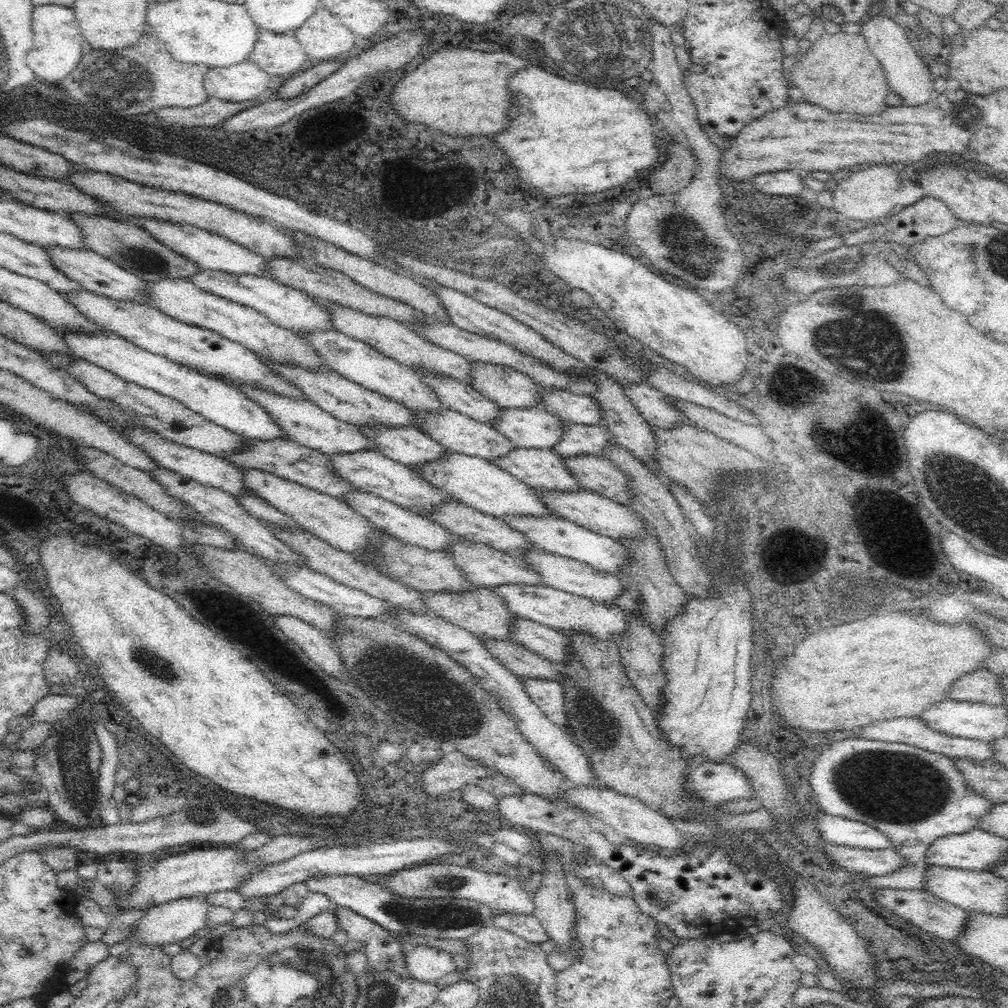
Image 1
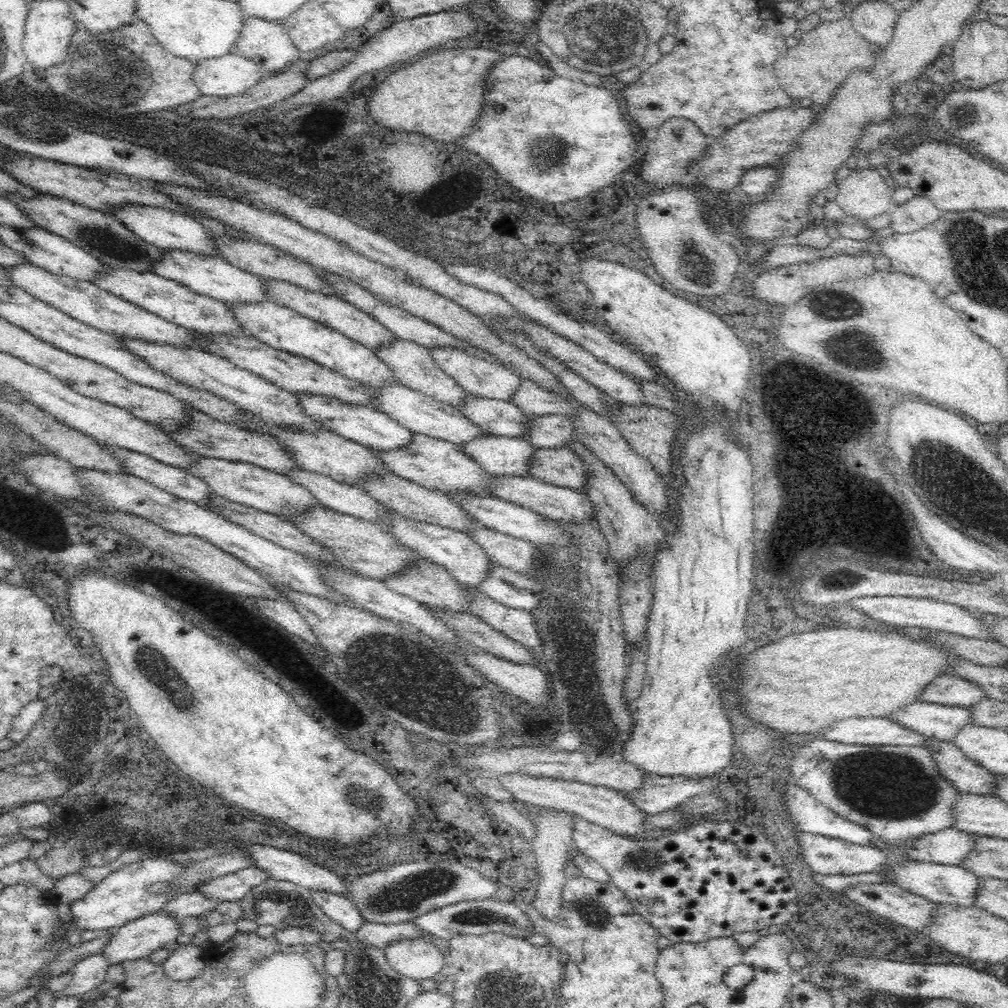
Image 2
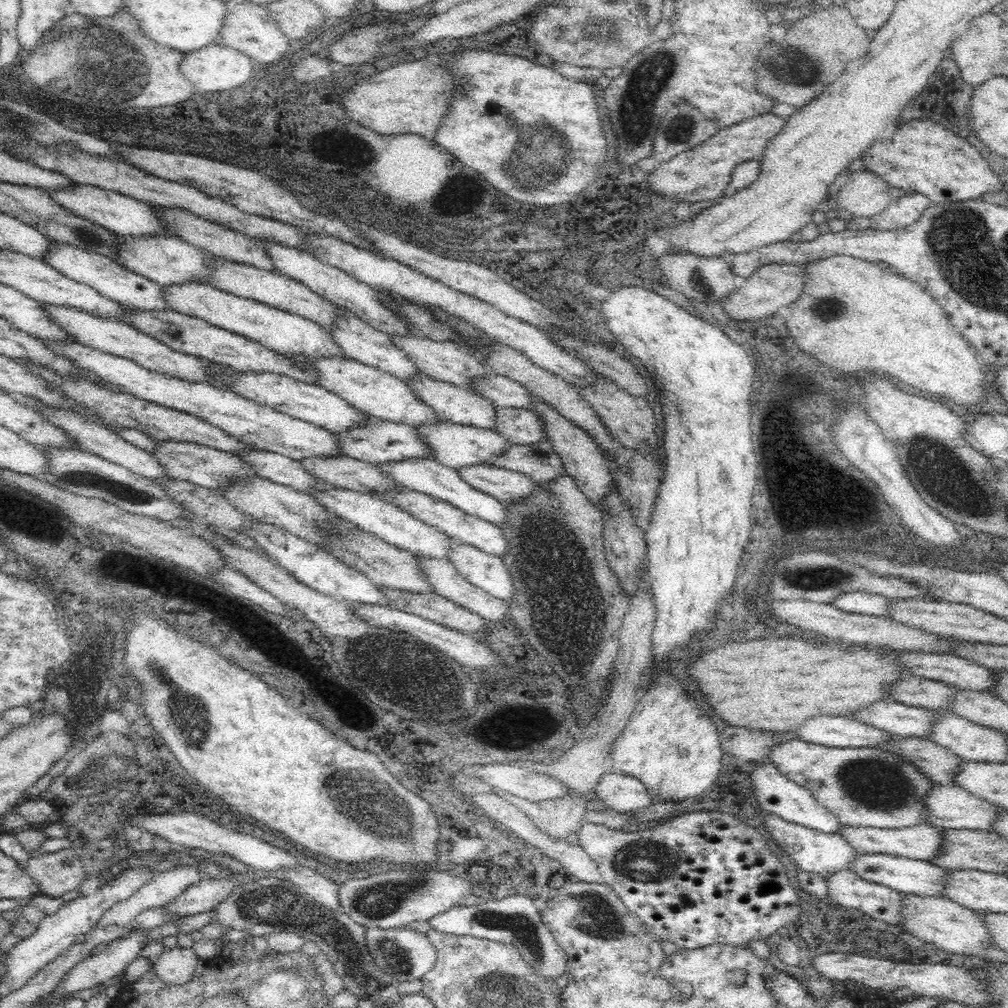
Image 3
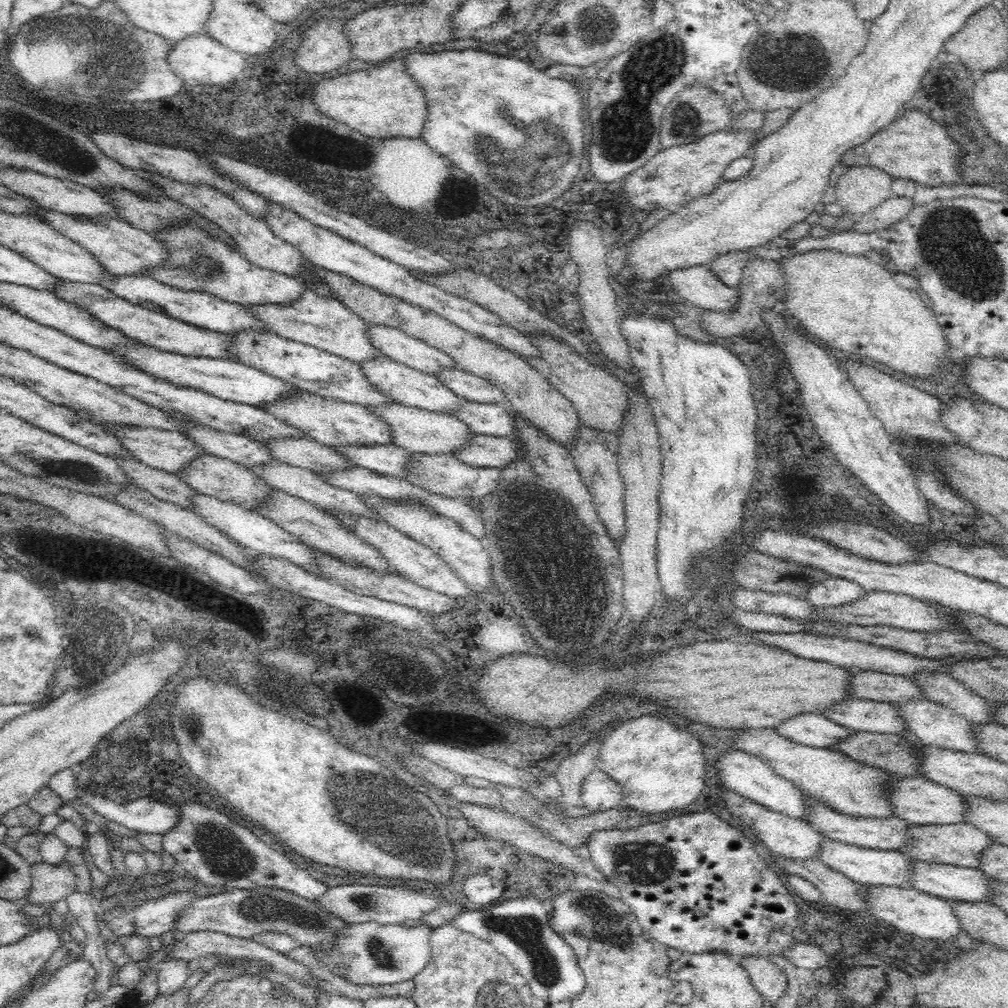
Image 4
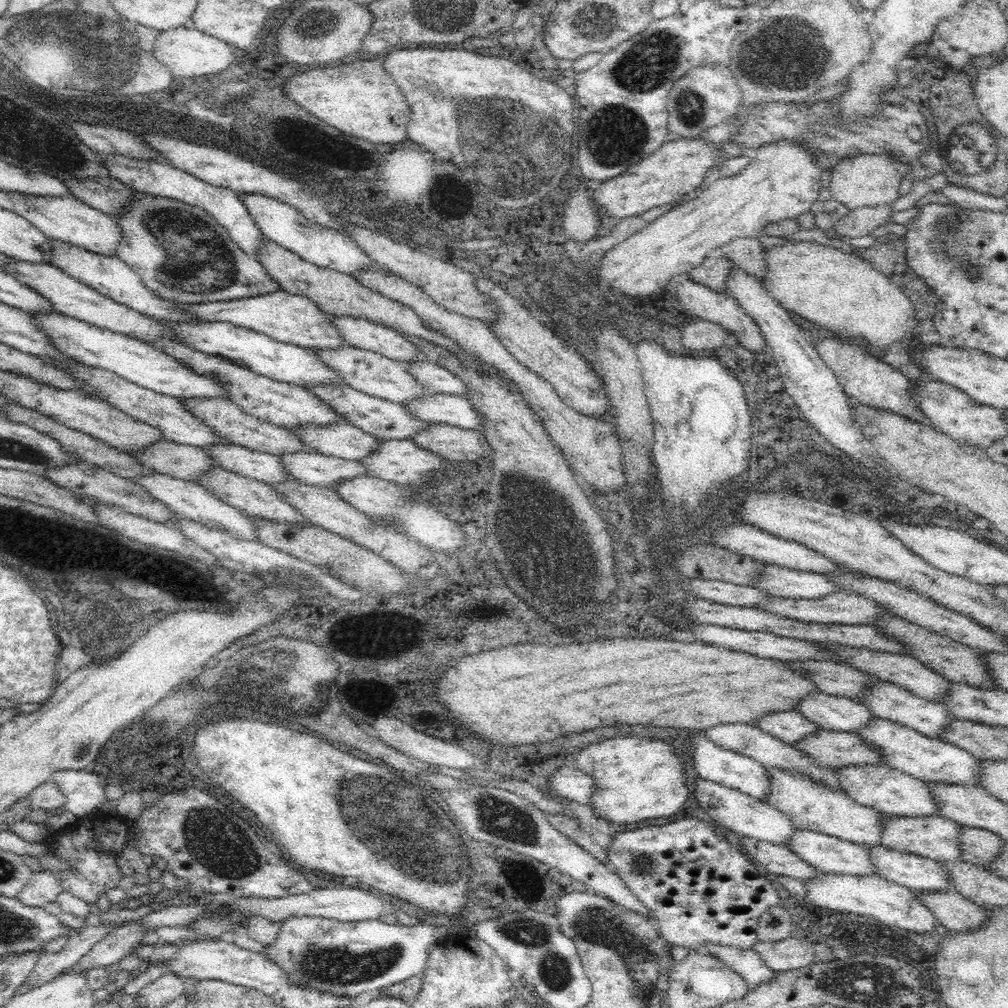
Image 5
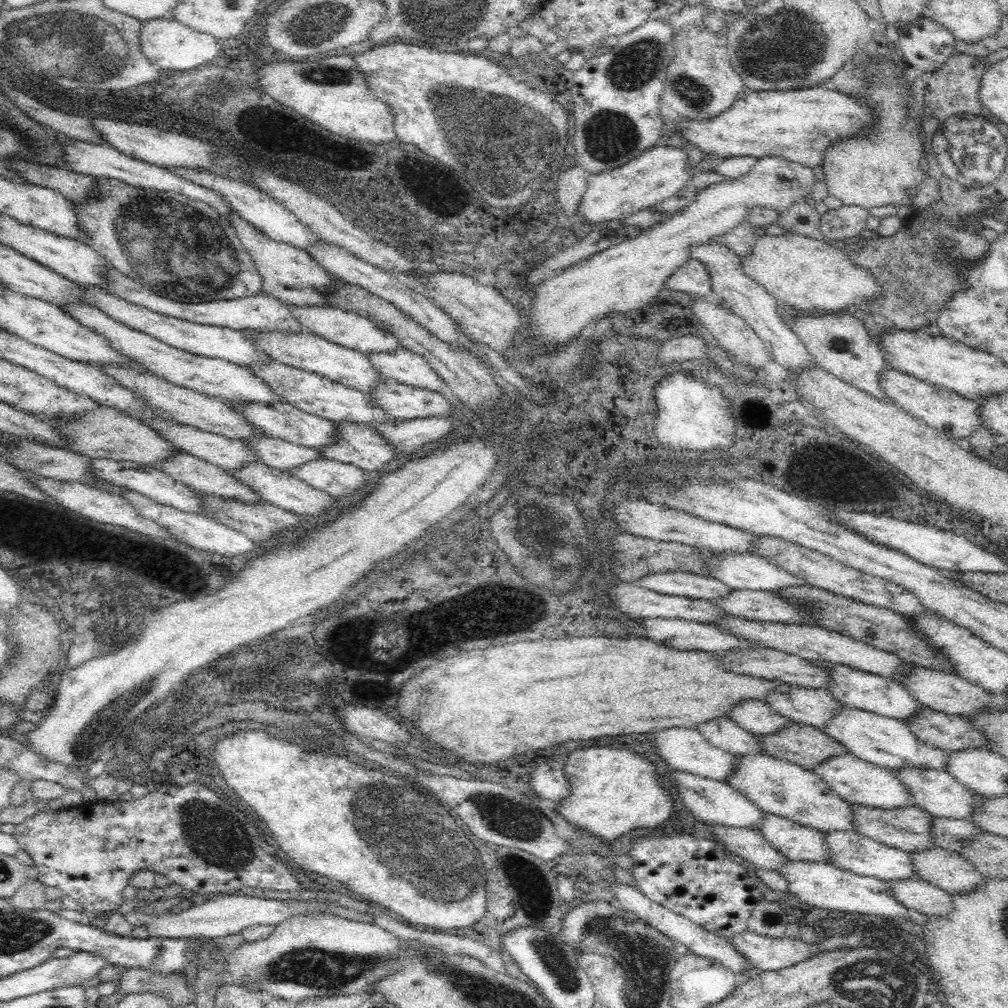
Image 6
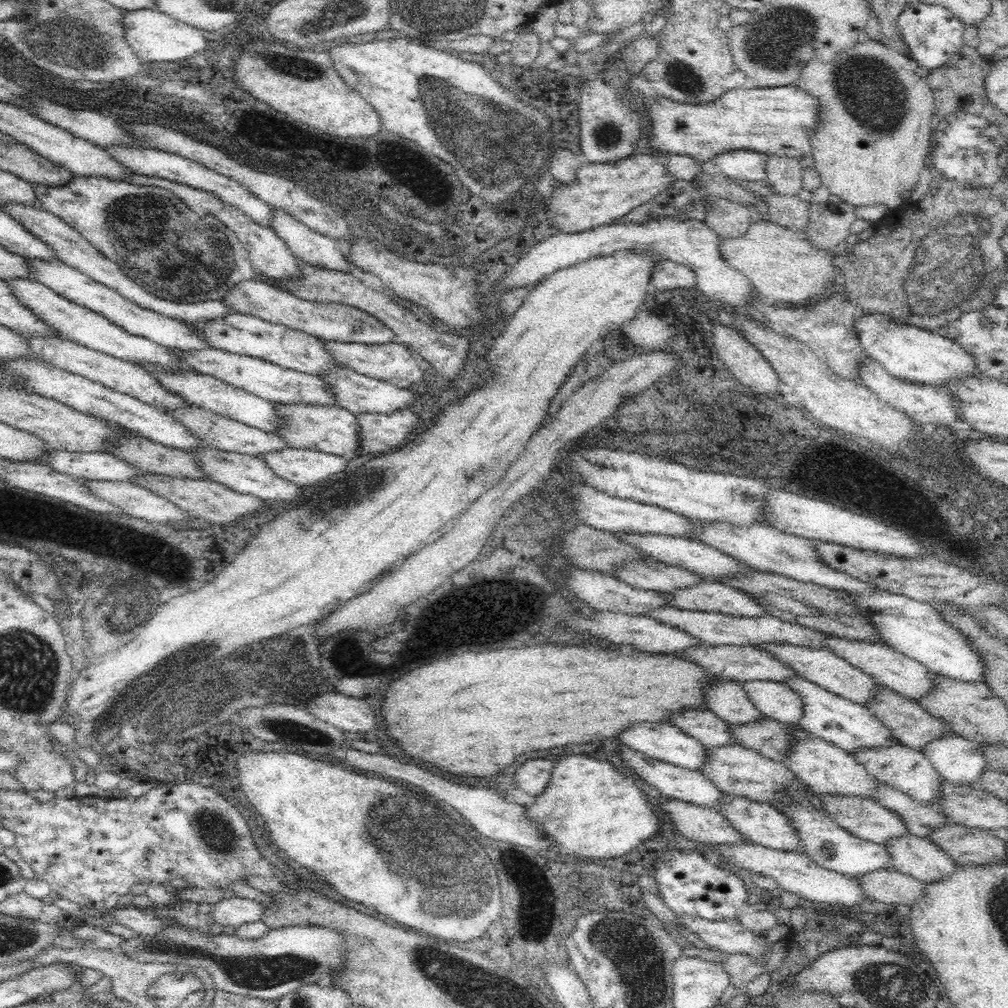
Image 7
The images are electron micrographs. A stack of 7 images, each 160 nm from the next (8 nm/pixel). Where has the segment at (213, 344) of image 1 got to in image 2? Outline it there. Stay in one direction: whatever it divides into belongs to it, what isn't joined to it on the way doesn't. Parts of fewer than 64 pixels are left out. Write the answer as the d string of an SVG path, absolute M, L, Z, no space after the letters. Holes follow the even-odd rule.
M31 263L22 264L22 266L16 266L16 268L5 268L5 270L8 271L8 275L10 275L10 279L16 287L22 288L34 298L50 304L53 308L68 314L71 318L87 326L92 326L92 328L114 333L119 337L150 343L166 343L181 349L201 349L203 345L203 340L196 330L167 322L156 314L151 314L140 308L140 306L100 289L93 283L50 274Z

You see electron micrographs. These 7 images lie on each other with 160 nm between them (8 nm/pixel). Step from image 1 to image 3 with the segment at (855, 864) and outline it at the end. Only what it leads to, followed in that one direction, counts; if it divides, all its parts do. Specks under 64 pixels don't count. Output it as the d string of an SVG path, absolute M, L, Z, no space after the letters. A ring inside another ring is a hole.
M766 813L763 818L764 824L770 833L771 840L784 849L784 852L799 866L800 871L812 872L826 876L848 870L849 866L860 856L857 850L840 834L821 833L817 830L797 825Z

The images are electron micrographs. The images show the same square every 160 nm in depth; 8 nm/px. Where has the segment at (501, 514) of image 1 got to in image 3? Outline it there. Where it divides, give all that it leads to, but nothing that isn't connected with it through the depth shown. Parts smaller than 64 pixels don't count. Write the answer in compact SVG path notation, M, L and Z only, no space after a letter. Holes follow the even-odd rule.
M372 417L366 426L354 428L350 432L338 433L337 442L341 451L346 456L364 461L376 466L400 462L406 459L430 459L435 460L430 447L425 444L416 428Z

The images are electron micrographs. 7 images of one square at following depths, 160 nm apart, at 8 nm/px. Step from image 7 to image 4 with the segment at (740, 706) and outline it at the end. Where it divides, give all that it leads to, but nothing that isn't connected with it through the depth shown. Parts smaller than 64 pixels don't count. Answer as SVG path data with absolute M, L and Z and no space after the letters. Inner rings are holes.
M822 713L796 715L796 718L790 718L782 726L778 726L776 732L800 745L828 749L856 734L856 730L832 722Z

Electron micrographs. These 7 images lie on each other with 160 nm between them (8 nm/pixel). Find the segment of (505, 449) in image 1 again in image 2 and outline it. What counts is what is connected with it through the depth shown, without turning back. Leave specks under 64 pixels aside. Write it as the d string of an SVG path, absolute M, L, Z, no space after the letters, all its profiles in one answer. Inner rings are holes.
M402 383L384 385L381 389L371 389L371 392L373 392L376 410L390 414L390 417L394 418L396 422L401 423L416 434L423 434L460 446L475 438L490 435L476 426L460 409L434 400L424 393L404 386Z

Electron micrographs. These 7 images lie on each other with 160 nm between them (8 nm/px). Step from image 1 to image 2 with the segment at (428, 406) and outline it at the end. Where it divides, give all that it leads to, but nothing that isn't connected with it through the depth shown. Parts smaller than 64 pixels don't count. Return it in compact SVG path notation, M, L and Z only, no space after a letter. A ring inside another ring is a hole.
M266 301L264 304L236 304L232 311L238 323L251 332L260 342L278 350L296 354L313 360L346 378L360 381L370 389L381 389L384 385L395 385L399 380L390 367L376 356L376 352L364 344L355 342L340 332L327 327L321 322L302 316L296 311Z

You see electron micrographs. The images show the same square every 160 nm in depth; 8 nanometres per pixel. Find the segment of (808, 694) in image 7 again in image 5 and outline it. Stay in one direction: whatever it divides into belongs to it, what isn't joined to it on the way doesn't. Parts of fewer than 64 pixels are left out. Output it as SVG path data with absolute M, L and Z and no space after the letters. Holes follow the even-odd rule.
M876 717L874 722L866 728L858 729L866 743L880 750L884 763L889 768L904 772L913 778L918 778L929 783L940 782L946 784L962 784L968 786L981 786L980 770L982 762L976 759L967 750L944 742L937 738L927 738L914 729L908 729L896 722Z

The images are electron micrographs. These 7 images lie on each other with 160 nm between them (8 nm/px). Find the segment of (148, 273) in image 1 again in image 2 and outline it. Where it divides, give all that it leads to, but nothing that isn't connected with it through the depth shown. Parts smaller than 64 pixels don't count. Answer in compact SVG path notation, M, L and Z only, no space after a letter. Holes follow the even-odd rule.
M40 193L31 199L22 199L17 205L36 224L48 232L59 234L66 241L82 248L88 254L94 256L104 265L116 270L132 270L139 274L153 272L154 264L160 262L166 251L158 248L137 234L134 234L127 226L110 213L103 213L65 198Z

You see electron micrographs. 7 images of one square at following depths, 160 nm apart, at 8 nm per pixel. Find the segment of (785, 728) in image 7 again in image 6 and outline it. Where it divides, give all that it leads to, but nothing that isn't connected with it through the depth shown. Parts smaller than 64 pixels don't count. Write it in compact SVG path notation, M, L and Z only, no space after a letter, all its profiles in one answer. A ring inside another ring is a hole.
M794 723L790 728L786 728L781 733L770 734L770 736L761 738L761 740L764 742L764 747L769 756L792 762L810 770L820 766L826 760L850 754L850 750L846 749L838 740L830 737L830 735L826 735L823 729L800 725L799 723Z

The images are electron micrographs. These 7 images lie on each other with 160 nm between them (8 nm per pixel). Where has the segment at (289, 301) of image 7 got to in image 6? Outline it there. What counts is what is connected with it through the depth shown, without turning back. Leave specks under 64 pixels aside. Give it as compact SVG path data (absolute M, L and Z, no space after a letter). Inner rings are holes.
M292 306L292 315L304 328L314 335L334 342L346 349L358 350L362 353L392 353L400 350L400 342L391 333L384 331L375 322L348 310L337 307L302 308Z

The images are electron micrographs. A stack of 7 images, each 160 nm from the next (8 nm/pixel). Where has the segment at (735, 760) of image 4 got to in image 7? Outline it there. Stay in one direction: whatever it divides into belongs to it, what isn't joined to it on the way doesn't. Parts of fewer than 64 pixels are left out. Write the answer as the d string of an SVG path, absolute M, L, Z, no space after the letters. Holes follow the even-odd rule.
M656 722L656 724L634 724L628 730L620 732L618 738L622 744L660 762L664 762L672 766L680 766L688 770L696 770L702 772L702 766L708 764L708 748L700 744L696 738L685 734L671 723Z

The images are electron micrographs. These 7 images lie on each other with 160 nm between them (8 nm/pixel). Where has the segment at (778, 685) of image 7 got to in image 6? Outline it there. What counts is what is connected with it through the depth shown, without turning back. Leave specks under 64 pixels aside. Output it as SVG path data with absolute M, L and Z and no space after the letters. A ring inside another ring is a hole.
M786 683L767 696L767 703L794 723L820 729L826 728L846 707L828 689L802 688Z

